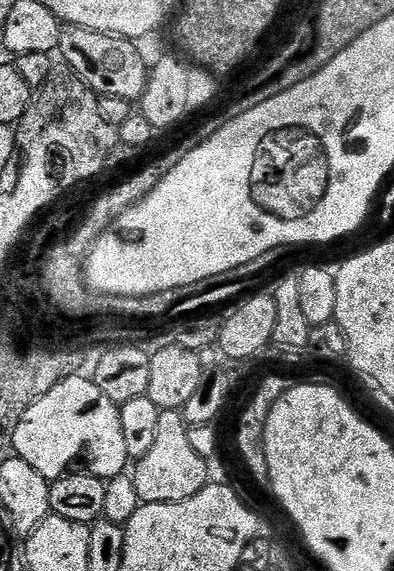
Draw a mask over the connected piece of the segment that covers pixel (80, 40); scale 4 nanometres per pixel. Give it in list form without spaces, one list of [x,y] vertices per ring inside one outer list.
[[[64,25],[60,31],[59,56],[64,56],[64,61],[69,70],[80,77],[100,97],[113,97],[114,99],[126,99],[133,103],[139,102],[143,93],[148,90],[149,66],[144,66],[144,57],[136,50],[133,42],[122,37],[111,37],[108,33],[95,33],[86,31],[77,25]]]

